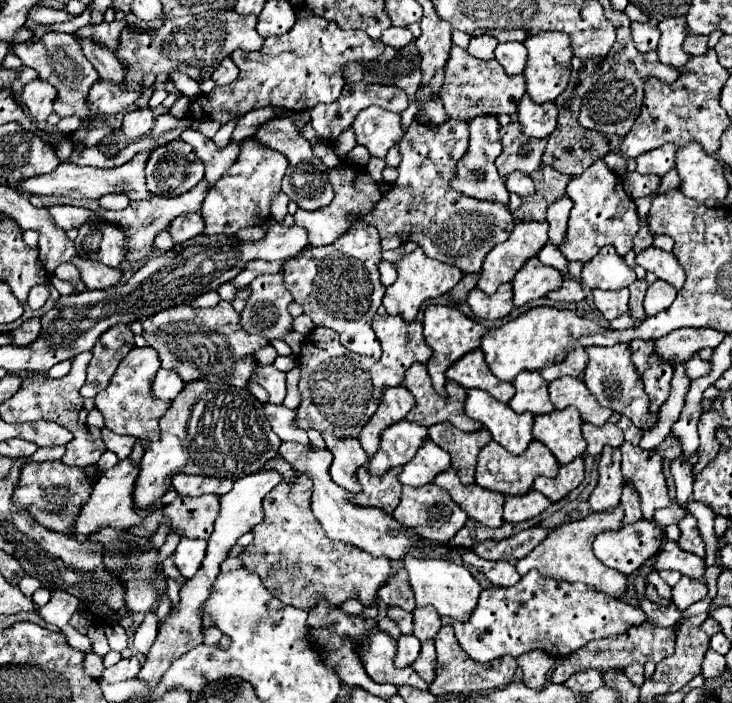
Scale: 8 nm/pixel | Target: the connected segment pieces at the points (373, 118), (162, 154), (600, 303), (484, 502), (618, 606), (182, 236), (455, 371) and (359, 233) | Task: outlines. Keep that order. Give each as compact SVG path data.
M368 106L362 110L352 124L358 144L366 146L372 156L386 158L388 150L402 140L402 118L400 114L388 112L380 106Z
M184 140L154 148L146 162L146 186L156 196L182 196L204 178L204 164Z
M628 288L622 290L592 290L594 304L602 312L602 316L612 322L616 316L628 312Z
M448 468L444 472L440 472L434 482L442 488L446 488L450 492L450 496L454 498L454 502L458 502L458 506L468 514L468 518L482 522L484 526L490 528L498 528L502 526L502 504L504 504L504 496L498 492L490 492L486 488L478 488L478 484L462 484L458 480L458 474Z
M530 570L510 588L494 586L482 590L468 622L442 618L442 624L454 628L462 650L476 662L490 662L506 654L516 658L536 648L552 658L564 658L592 640L622 634L626 628L642 622L646 622L646 614L638 606L586 588L584 584L546 578L536 570Z
M198 212L182 214L170 226L170 236L174 238L174 242L182 244L184 240L190 240L190 238L202 234L202 228L204 228L204 220L202 220L202 216Z
M472 350L468 354L464 354L460 360L456 360L448 370L446 370L446 378L464 386L464 388L480 388L490 392L496 400L500 402L508 402L510 396L514 394L514 386L512 382L504 382L498 380L488 364L484 362L482 350Z
M360 218L330 246L308 246L300 256L288 258L284 264L284 282L294 300L304 306L304 314L308 314L316 326L336 330L340 342L348 350L378 358L380 344L372 330L372 320L386 292L378 274L380 260L382 246L378 230Z

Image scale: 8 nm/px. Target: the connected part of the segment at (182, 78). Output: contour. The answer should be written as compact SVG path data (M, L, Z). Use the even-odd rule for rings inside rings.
M176 72L174 76L170 76L172 78L172 82L176 84L176 88L184 94L184 96L188 96L188 98L192 98L192 100L196 100L202 92L200 92L200 84L196 82L196 80L190 80L186 74L182 74L182 72Z

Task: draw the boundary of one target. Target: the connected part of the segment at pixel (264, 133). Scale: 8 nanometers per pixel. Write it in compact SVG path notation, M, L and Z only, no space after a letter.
M286 110L278 112L272 120L264 122L258 128L256 138L262 144L266 144L268 148L282 152L290 160L290 166L286 168L284 180L282 180L282 192L286 192L290 196L290 200L294 200L302 210L318 210L318 208L330 204L334 192L332 192L332 186L330 186L328 176L326 176L326 166L312 154L310 142L300 134L294 120L296 120L294 112Z

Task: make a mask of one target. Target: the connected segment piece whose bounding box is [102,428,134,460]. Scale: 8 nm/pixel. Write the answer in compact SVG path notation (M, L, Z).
M102 428L102 440L104 440L106 448L112 450L120 460L132 452L132 444L134 444L132 436L120 436L120 434L114 434L114 432Z

